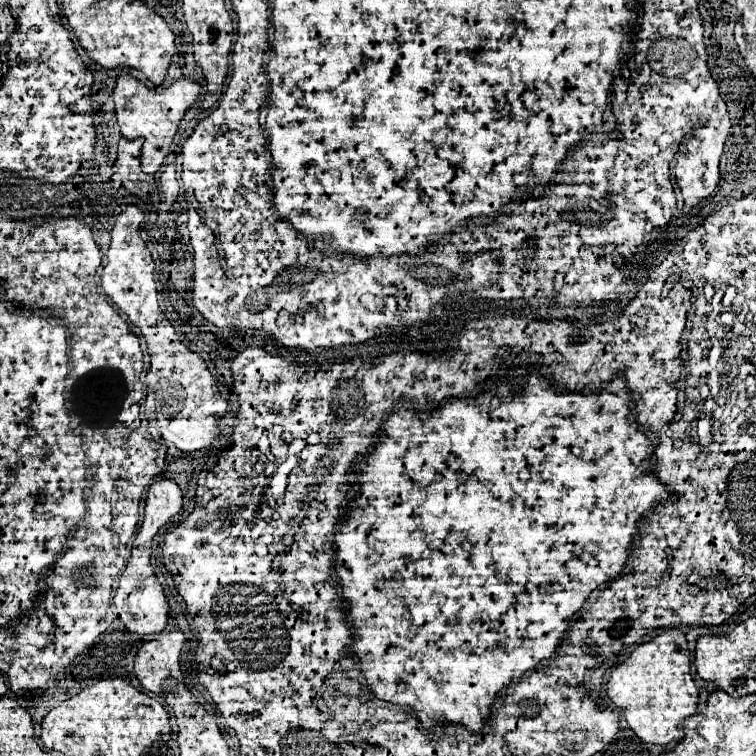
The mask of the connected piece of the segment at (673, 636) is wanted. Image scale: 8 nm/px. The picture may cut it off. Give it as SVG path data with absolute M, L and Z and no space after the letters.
M666 629L662 635L654 637L652 641L648 641L644 645L636 645L636 649L630 653L630 657L612 671L606 691L608 691L608 697L612 699L612 703L626 717L628 727L642 741L656 743L656 745L668 745L672 741L684 739L684 719L690 715L696 715L696 705L698 705L698 689L690 675L690 651L688 651L684 633L678 629Z

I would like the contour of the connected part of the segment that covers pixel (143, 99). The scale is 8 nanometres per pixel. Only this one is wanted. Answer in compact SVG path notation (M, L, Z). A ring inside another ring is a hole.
M122 73L118 77L116 89L114 89L114 103L116 103L116 117L118 117L120 133L124 139L138 139L138 137L144 139L140 161L142 161L142 169L148 175L154 175L164 163L164 157L170 153L170 145L174 141L180 121L184 119L186 111L196 103L198 97L200 97L200 85L190 79L176 81L170 87L150 89L128 73Z

